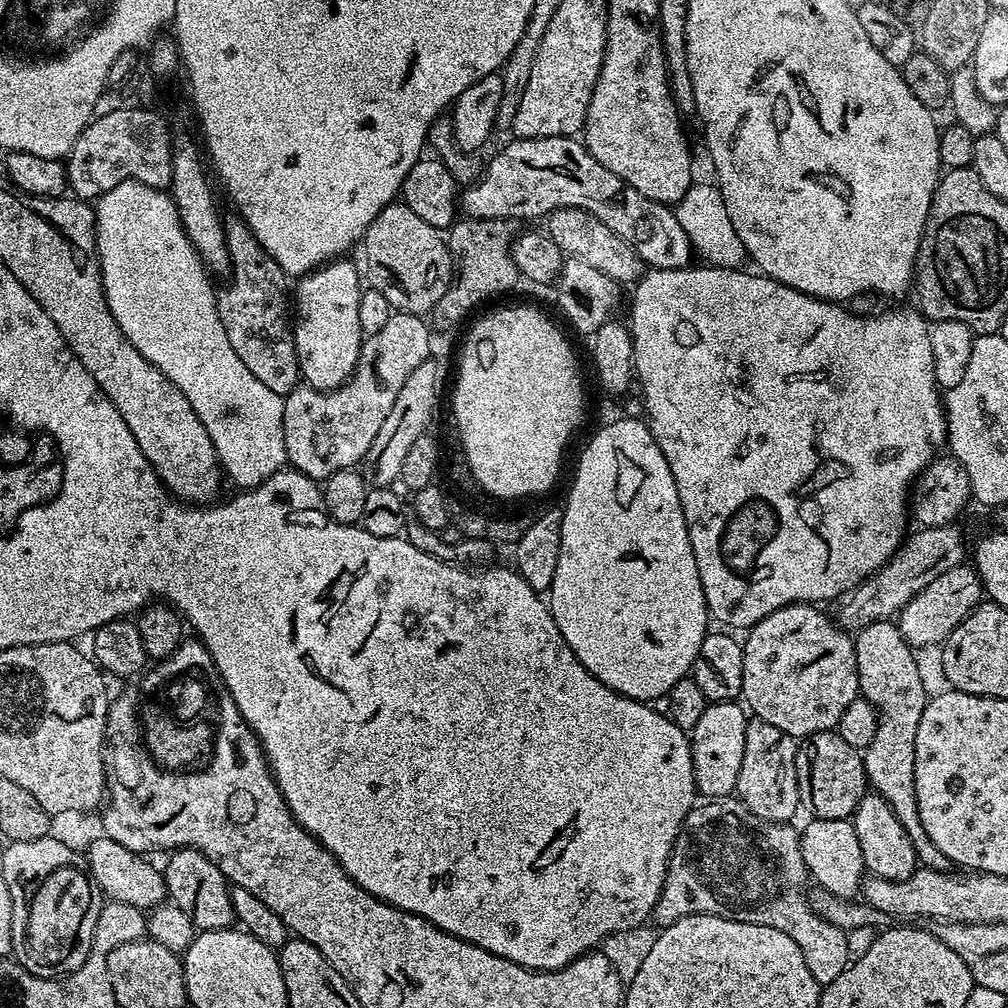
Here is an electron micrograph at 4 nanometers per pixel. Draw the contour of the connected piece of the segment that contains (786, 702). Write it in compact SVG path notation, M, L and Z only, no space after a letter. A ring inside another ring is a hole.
M810 603L779 608L747 629L748 637L742 640L742 700L747 711L755 719L770 722L770 726L778 726L778 730L797 738L833 731L846 714L846 706L860 696L853 637L840 631L833 617L820 610Z

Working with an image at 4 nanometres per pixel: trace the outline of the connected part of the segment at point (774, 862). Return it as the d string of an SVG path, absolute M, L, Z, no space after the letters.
M716 798L711 802L704 802L704 805L702 804L694 806L689 810L688 817L684 820L684 825L681 826L680 832L676 836L676 843L672 846L672 857L668 860L668 869L666 870L666 878L662 886L662 894L656 903L654 920L657 920L660 926L667 926L687 916L717 916L718 918L730 918L738 922L750 922L754 926L774 926L774 930L782 930L782 934L786 934L794 942L798 942L798 946L802 950L802 958L806 958L806 967L810 970L810 974L814 974L814 978L820 985L823 986L834 982L834 978L838 978L838 974L842 974L842 970L846 970L850 963L848 951L846 950L848 933L842 931L838 926L834 926L830 922L823 920L812 909L810 877L806 862L802 860L800 832L797 829L792 829L791 827L793 825L788 822L771 824L765 820L759 820L739 798Z

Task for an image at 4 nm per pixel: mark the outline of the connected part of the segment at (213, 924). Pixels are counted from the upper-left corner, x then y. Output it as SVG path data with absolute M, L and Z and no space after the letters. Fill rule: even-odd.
M176 850L168 858L168 865L162 868L164 885L168 887L167 899L176 904L182 914L189 916L200 932L233 927L236 915L232 909L232 894L222 870L195 850Z

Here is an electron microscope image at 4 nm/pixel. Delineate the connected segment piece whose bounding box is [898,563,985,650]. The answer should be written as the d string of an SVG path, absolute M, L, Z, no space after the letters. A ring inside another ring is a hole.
M967 563L958 565L946 574L938 574L918 595L898 613L898 627L904 641L914 650L928 648L931 644L943 645L948 635L959 628L961 622L982 602L985 595L980 575Z

